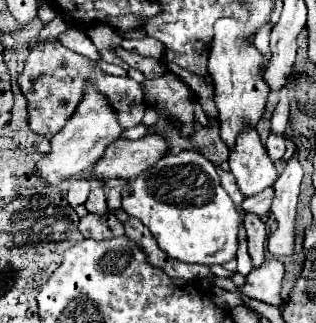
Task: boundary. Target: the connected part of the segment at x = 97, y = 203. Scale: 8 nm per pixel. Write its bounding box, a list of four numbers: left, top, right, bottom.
[85,190,107,214]

